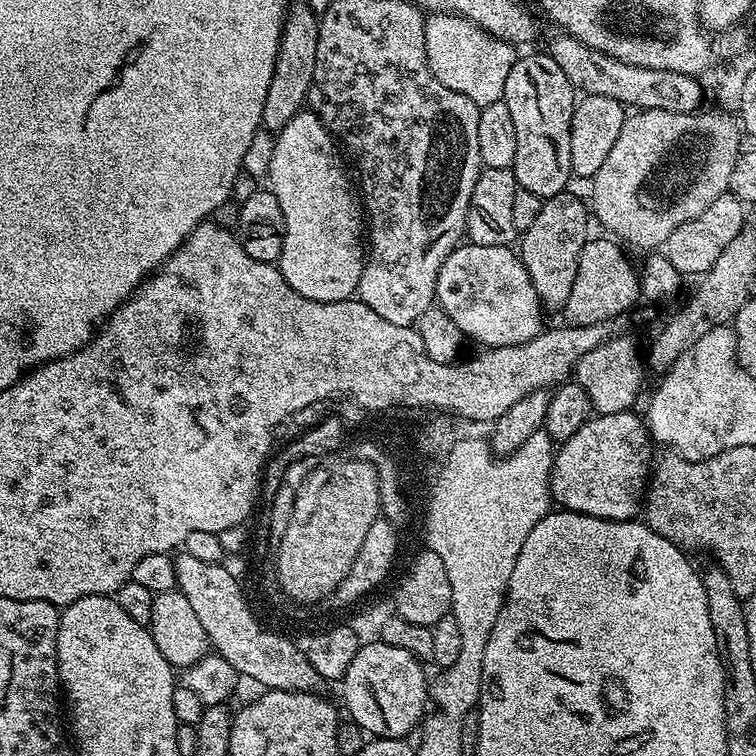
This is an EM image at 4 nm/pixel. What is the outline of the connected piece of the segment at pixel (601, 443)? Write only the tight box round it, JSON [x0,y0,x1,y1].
[550,410,653,520]

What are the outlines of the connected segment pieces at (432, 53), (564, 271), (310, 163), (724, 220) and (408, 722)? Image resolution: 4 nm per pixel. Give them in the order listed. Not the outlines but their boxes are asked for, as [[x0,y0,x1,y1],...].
[[425,12,518,106],[518,190,590,311],[266,110,366,302],[662,192,746,278],[342,642,429,738]]

